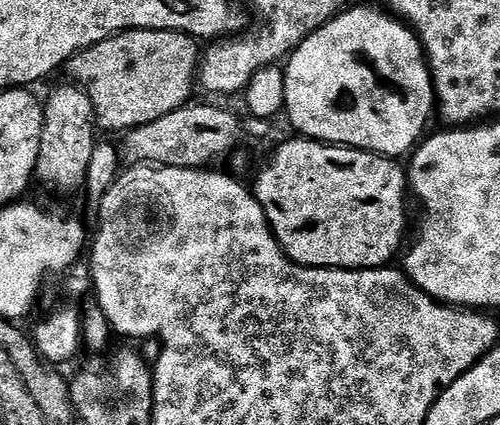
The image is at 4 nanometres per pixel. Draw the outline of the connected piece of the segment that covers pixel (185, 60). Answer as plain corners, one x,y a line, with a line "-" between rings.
128,29
126,33
116,33
114,37
103,39
103,43
95,43
91,47
79,51
69,61
67,72
73,76
70,78
72,78
76,84
87,91
87,95
95,107
98,126
100,126
102,130
110,129
111,132
121,135
128,130
143,127
147,123
155,123
155,119
163,119
163,115
171,115
171,111
188,105
194,100
193,85
195,89
199,81
199,49
197,53
197,45
198,42
190,37
188,33
177,33
173,29

